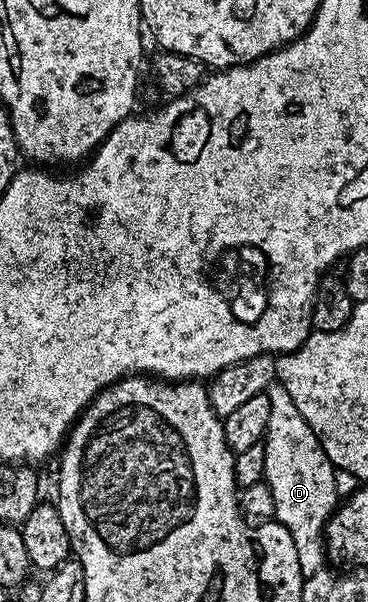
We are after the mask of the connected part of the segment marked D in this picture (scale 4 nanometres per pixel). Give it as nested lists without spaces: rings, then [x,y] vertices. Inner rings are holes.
[[[279,381],[271,383],[266,394],[270,397],[270,421],[268,434],[263,440],[266,461],[264,462],[263,481],[267,483],[274,501],[274,519],[281,523],[294,537],[294,545],[298,549],[298,565],[300,572],[306,577],[321,570],[326,563],[326,544],[324,542],[324,527],[338,506],[338,488],[336,486],[337,470],[326,457],[318,437],[314,437],[314,429],[306,425],[302,413],[294,406],[290,393],[286,393],[286,385]]]

